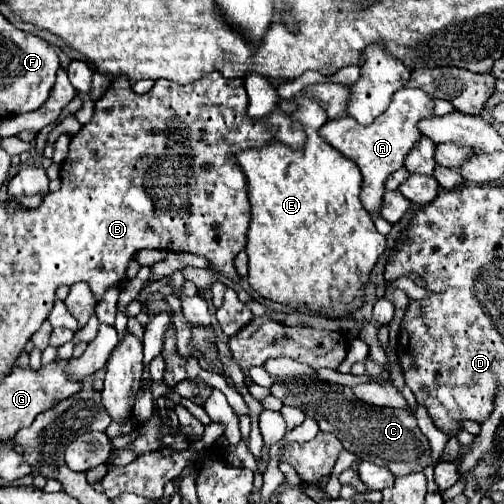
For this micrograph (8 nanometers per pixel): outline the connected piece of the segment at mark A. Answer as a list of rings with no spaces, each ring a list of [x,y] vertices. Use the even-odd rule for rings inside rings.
[[[401,88],[393,94],[391,104],[385,110],[385,114],[375,118],[369,126],[361,126],[353,118],[345,116],[345,118],[339,118],[339,120],[327,120],[319,130],[319,134],[333,148],[337,148],[343,156],[347,156],[349,160],[353,160],[359,166],[359,170],[363,174],[361,202],[369,210],[369,214],[373,216],[373,222],[375,222],[377,230],[383,236],[387,236],[391,232],[391,224],[385,222],[377,214],[377,208],[381,206],[381,198],[383,198],[383,192],[385,192],[385,180],[387,180],[389,174],[393,174],[395,170],[399,170],[403,166],[405,156],[409,154],[409,150],[421,138],[417,122],[421,118],[429,118],[429,116],[433,116],[433,98],[427,96],[423,90],[417,90],[417,88]]]

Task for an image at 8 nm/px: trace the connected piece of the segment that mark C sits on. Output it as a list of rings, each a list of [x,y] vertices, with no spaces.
[[[269,358],[263,368],[275,378],[275,384],[269,388],[275,398],[287,406],[301,408],[307,418],[313,418],[323,432],[335,434],[343,448],[353,452],[359,460],[369,460],[377,466],[389,468],[395,476],[423,472],[425,466],[433,464],[429,456],[429,440],[423,436],[409,410],[369,406],[357,400],[349,386],[325,382],[311,366],[289,358]]]

